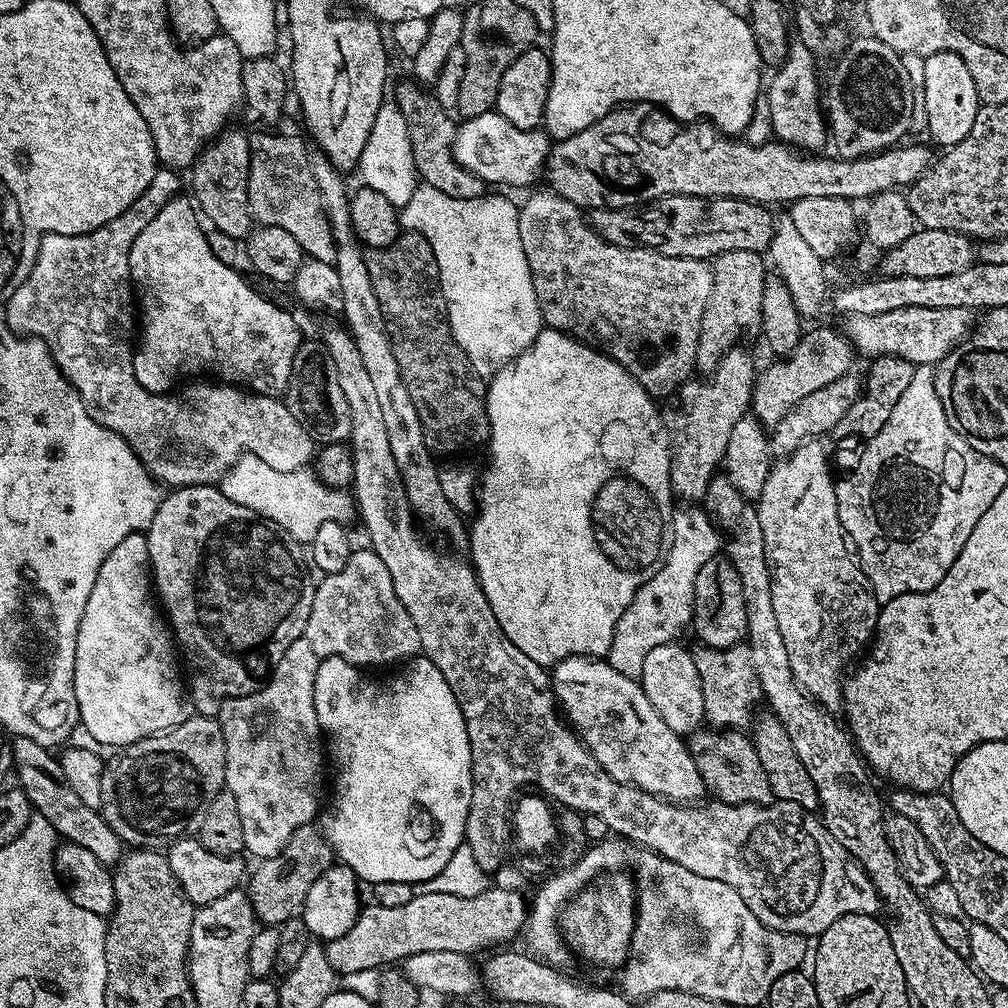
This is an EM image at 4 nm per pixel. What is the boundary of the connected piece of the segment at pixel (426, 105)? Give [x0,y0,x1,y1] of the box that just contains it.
[394,83,485,200]

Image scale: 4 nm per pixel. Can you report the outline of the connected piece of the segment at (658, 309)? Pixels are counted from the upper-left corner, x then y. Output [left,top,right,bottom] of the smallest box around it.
[518,190,712,398]

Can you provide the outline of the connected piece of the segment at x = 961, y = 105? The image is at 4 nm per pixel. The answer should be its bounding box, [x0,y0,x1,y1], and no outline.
[924,52,982,146]

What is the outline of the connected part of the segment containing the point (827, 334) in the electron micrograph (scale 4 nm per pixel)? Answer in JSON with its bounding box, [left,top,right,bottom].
[751,328,854,429]

